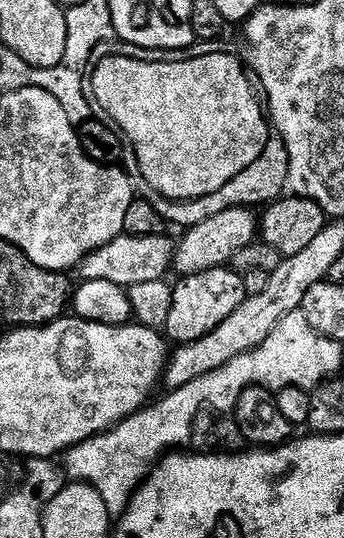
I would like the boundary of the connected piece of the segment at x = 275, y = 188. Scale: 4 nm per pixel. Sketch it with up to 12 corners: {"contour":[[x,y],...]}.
{"contour":[[273,131],[263,155],[197,201],[147,199],[166,222],[192,227],[228,209],[268,207],[288,185],[289,156]]}

